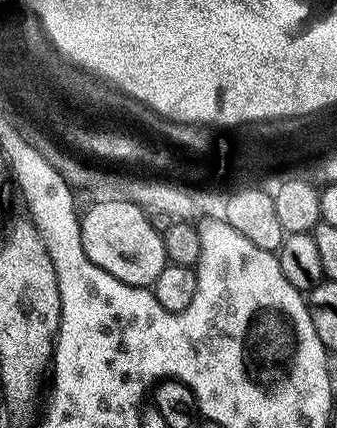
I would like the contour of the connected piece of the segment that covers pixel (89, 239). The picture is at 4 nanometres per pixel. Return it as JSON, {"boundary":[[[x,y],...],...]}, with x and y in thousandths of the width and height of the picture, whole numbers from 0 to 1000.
{"boundary":[[[297,470],[267,477],[234,507],[237,584],[246,598],[267,603],[279,621],[315,631],[315,640],[350,650],[365,664],[439,673],[493,624],[487,551],[466,528],[436,516],[430,498],[395,477]]]}

